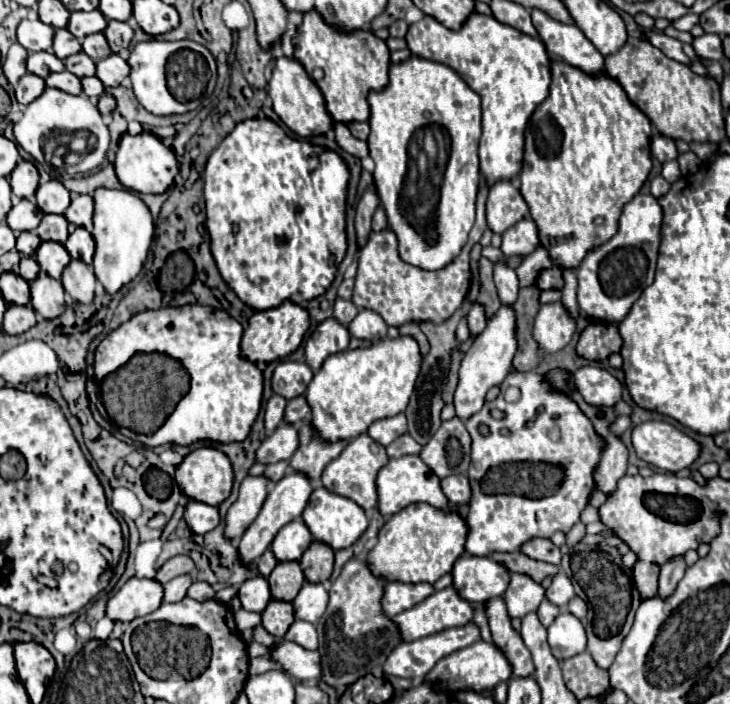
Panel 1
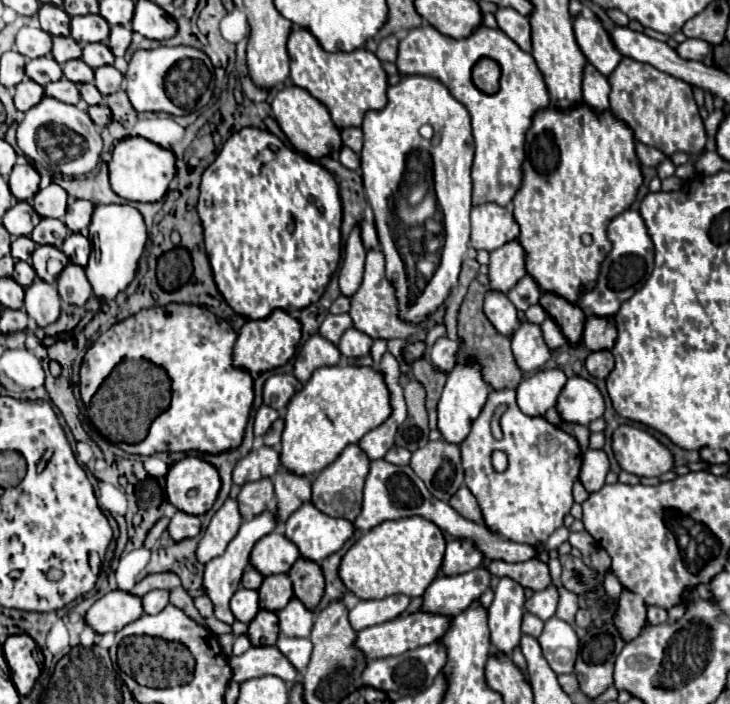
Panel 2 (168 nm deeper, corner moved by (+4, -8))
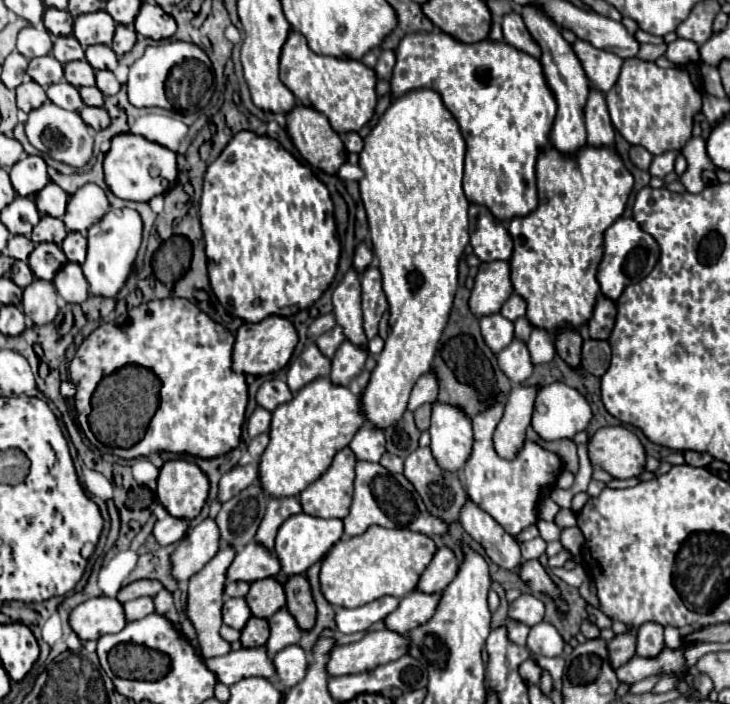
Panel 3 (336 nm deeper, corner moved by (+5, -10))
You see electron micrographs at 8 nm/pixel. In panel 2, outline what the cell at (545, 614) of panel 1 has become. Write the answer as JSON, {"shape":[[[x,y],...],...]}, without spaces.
{"shape":[[[526,614],[524,616],[524,620],[522,620],[522,632],[538,638],[542,634],[542,630],[544,630],[544,622],[538,616],[534,616],[534,614]]]}

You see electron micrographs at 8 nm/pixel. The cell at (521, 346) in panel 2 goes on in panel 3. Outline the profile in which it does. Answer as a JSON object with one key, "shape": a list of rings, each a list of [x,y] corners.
{"shape":[[[513,340],[507,348],[503,348],[497,354],[497,362],[499,362],[499,368],[505,372],[505,376],[513,384],[523,384],[533,372],[533,364],[531,364],[527,346],[519,340]]]}

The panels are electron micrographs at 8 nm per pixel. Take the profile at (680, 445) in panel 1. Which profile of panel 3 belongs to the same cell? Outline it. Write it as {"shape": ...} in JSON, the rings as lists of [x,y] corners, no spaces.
{"shape":[[[603,426],[587,442],[593,466],[603,468],[613,478],[633,478],[645,468],[645,448],[639,438],[623,426]]]}

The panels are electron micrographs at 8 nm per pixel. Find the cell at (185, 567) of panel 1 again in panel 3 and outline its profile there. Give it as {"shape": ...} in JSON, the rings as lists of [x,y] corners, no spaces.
{"shape":[[[137,580],[137,582],[131,582],[127,586],[123,586],[117,594],[117,600],[123,604],[127,600],[135,600],[135,598],[141,598],[141,596],[155,596],[159,590],[161,590],[161,582],[157,580]]]}

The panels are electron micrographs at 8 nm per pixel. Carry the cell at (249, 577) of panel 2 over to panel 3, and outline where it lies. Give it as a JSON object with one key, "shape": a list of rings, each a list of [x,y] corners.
{"shape":[[[229,582],[223,590],[225,596],[231,596],[231,598],[237,598],[237,596],[245,596],[249,590],[249,584],[247,582]]]}

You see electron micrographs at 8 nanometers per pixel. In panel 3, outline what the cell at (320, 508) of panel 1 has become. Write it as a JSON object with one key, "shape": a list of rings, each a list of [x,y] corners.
{"shape":[[[295,514],[287,518],[275,538],[275,554],[281,562],[281,572],[287,576],[305,574],[309,566],[313,566],[327,554],[327,550],[341,538],[341,534],[343,534],[343,522],[337,518],[325,520],[309,514]]]}

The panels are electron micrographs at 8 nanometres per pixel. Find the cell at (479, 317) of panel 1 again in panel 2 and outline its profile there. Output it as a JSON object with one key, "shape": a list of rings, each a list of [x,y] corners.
{"shape":[[[440,338],[434,346],[432,346],[432,352],[430,352],[430,358],[434,362],[436,368],[444,370],[444,372],[450,372],[458,360],[458,354],[462,350],[462,342],[454,342],[454,340],[448,340],[448,338]]]}

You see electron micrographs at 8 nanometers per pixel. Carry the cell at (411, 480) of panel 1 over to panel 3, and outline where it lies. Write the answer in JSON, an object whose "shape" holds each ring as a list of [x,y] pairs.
{"shape":[[[357,462],[355,466],[353,502],[349,514],[343,518],[343,524],[347,536],[359,536],[373,524],[383,528],[407,528],[427,536],[443,534],[447,530],[445,522],[439,522],[439,518],[431,518],[431,514],[427,514],[423,500],[403,474],[391,474],[381,464],[373,462]]]}

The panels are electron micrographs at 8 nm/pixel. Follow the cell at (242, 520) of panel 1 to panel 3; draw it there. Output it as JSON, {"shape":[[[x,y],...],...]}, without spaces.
{"shape":[[[207,518],[197,524],[171,552],[171,576],[179,582],[179,588],[185,590],[187,580],[199,572],[219,550],[219,528],[215,520]]]}

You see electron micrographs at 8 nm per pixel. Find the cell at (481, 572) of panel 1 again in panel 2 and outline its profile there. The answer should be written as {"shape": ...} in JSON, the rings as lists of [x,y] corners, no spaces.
{"shape":[[[482,566],[458,576],[440,574],[424,592],[422,608],[426,612],[458,616],[460,612],[468,610],[470,604],[478,600],[488,588],[490,588],[490,572],[488,568]]]}

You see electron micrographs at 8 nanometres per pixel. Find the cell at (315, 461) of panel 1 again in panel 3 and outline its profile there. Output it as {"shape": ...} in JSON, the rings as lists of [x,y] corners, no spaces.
{"shape":[[[269,498],[267,512],[265,512],[265,516],[263,516],[261,524],[259,524],[257,534],[255,534],[255,542],[271,552],[279,526],[289,516],[299,514],[299,512],[301,512],[301,506],[299,506],[297,498]]]}

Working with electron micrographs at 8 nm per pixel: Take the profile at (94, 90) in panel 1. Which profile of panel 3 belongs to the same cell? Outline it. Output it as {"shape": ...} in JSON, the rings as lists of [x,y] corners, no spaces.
{"shape":[[[97,86],[91,88],[81,88],[81,98],[87,106],[103,106],[103,92]]]}

